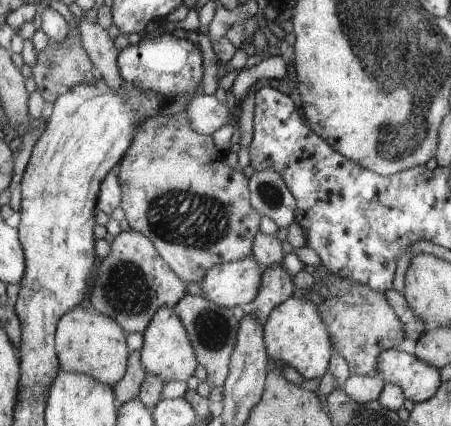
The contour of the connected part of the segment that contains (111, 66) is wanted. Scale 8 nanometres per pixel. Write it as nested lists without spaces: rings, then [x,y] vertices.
[[[81,18],[79,32],[82,35],[83,46],[90,54],[94,64],[96,79],[104,79],[116,91],[121,91],[122,78],[117,66],[119,51],[115,48],[113,31],[104,30],[97,21],[90,22]]]

